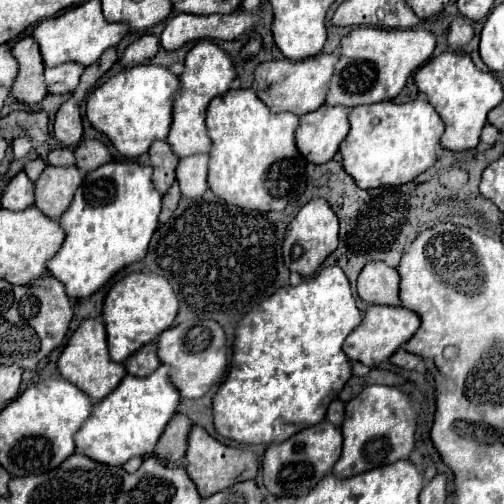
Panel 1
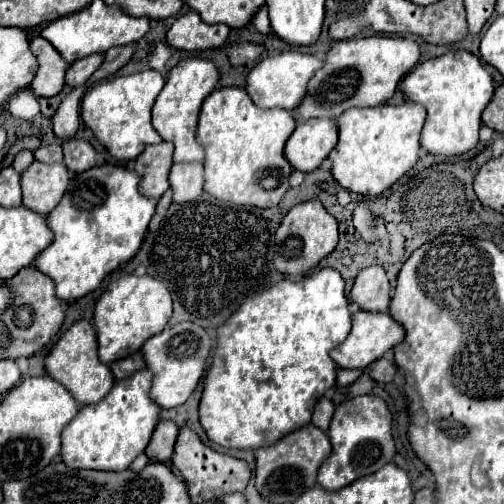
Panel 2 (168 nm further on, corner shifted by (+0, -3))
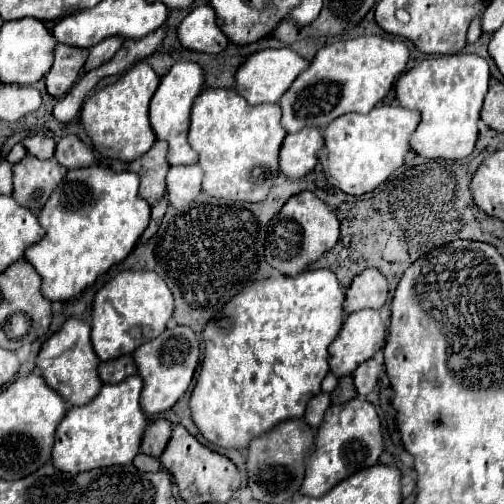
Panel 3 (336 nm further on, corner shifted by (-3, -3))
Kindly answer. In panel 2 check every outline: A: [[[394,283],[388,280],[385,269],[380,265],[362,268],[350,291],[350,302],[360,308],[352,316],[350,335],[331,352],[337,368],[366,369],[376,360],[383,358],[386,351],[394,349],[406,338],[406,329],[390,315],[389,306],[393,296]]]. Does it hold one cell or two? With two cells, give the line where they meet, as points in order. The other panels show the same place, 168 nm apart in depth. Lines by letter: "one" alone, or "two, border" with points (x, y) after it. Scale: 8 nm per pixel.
A: two, border (360, 310), (374, 311), (388, 312)

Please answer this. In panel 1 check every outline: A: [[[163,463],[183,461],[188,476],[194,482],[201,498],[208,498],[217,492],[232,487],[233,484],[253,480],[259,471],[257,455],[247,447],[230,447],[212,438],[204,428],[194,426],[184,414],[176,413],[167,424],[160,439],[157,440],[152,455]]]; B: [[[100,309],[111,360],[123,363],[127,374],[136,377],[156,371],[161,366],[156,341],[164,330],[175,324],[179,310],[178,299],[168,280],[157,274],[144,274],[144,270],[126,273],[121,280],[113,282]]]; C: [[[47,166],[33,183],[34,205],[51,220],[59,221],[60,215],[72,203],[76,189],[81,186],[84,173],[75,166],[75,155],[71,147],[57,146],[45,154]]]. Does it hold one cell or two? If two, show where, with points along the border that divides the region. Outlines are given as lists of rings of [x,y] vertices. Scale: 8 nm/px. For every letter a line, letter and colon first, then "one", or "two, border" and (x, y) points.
A: two, border (192, 424), (187, 434), (183, 460)
B: two, border (155, 342), (145, 343), (122, 362)
C: two, border (47, 164), (61, 165), (74, 165)

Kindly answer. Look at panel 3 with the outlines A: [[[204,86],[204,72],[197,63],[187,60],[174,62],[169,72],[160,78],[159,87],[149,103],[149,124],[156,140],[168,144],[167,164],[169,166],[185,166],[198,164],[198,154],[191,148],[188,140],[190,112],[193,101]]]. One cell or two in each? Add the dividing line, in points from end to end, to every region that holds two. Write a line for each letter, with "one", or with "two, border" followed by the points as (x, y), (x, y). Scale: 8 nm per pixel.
A: one

